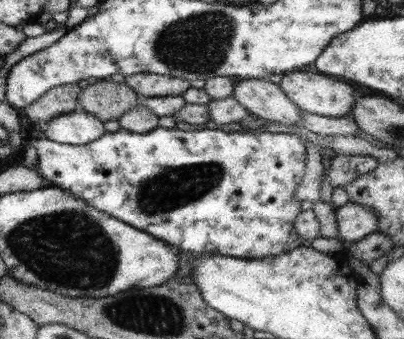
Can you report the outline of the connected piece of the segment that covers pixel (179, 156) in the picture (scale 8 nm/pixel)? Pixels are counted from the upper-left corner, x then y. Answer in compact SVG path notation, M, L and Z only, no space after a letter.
M159 126L153 131L146 133L131 132L125 129L118 130L117 132L106 132L101 138L89 144L81 145L59 144L53 142L53 140L47 140L46 137L41 138L41 140L35 140L33 146L35 146L38 154L37 158L39 158L36 170L41 173L48 185L72 192L76 197L94 206L97 210L106 212L113 218L122 220L135 228L141 229L143 232L148 232L151 236L172 245L173 248L179 248L183 255L196 257L201 253L207 255L219 253L220 255L235 258L260 259L265 256L277 256L283 252L289 252L301 246L301 242L303 242L303 239L298 236L294 227L294 220L302 211L302 200L295 196L295 189L303 180L305 162L307 162L307 147L301 140L301 137L293 133L271 133L257 129L252 131L225 132L217 128L185 131L175 127L168 129Z

